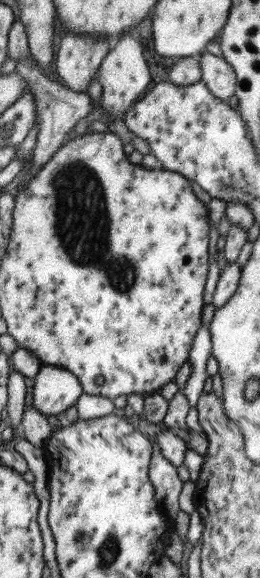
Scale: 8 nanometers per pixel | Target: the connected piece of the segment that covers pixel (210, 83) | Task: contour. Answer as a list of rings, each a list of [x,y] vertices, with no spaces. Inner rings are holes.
[[[202,52],[199,55],[201,69],[200,82],[205,84],[213,98],[226,102],[235,89],[235,74],[233,67],[221,56]]]

